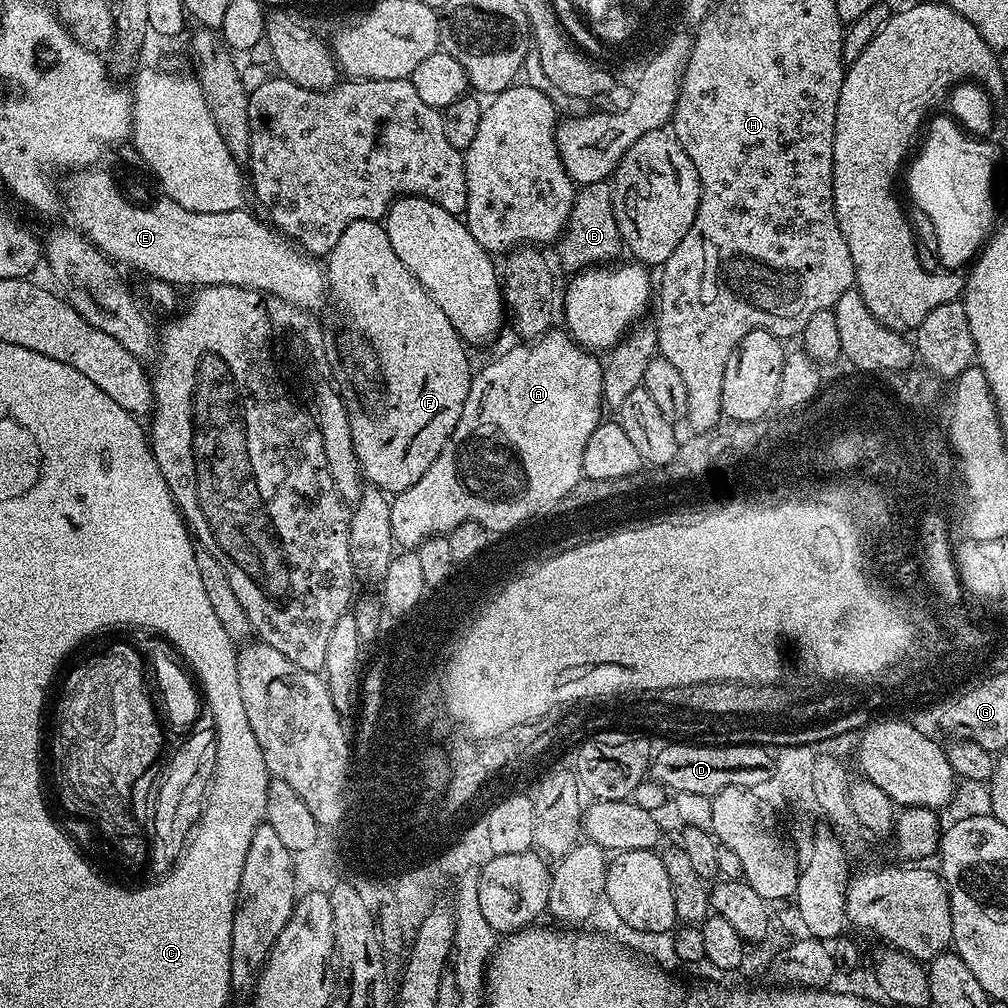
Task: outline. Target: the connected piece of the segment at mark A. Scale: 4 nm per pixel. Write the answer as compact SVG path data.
M550 330L545 336L538 337L537 340L528 342L516 342L509 352L501 354L497 360L492 360L484 369L477 371L472 378L470 394L466 394L466 406L462 406L462 414L458 418L458 426L454 434L446 442L442 454L434 458L434 466L414 482L406 490L395 493L390 500L390 530L392 539L401 549L415 550L419 548L423 540L428 540L431 536L442 536L453 532L457 526L467 520L478 522L483 528L487 528L493 533L507 533L511 531L516 524L516 520L533 519L539 517L545 510L551 509L564 496L570 494L575 486L582 479L582 454L586 450L586 442L590 442L590 434L602 422L600 408L604 404L604 395L602 394L602 378L604 377L604 364L599 355L593 354L589 349L580 347L567 331Z

